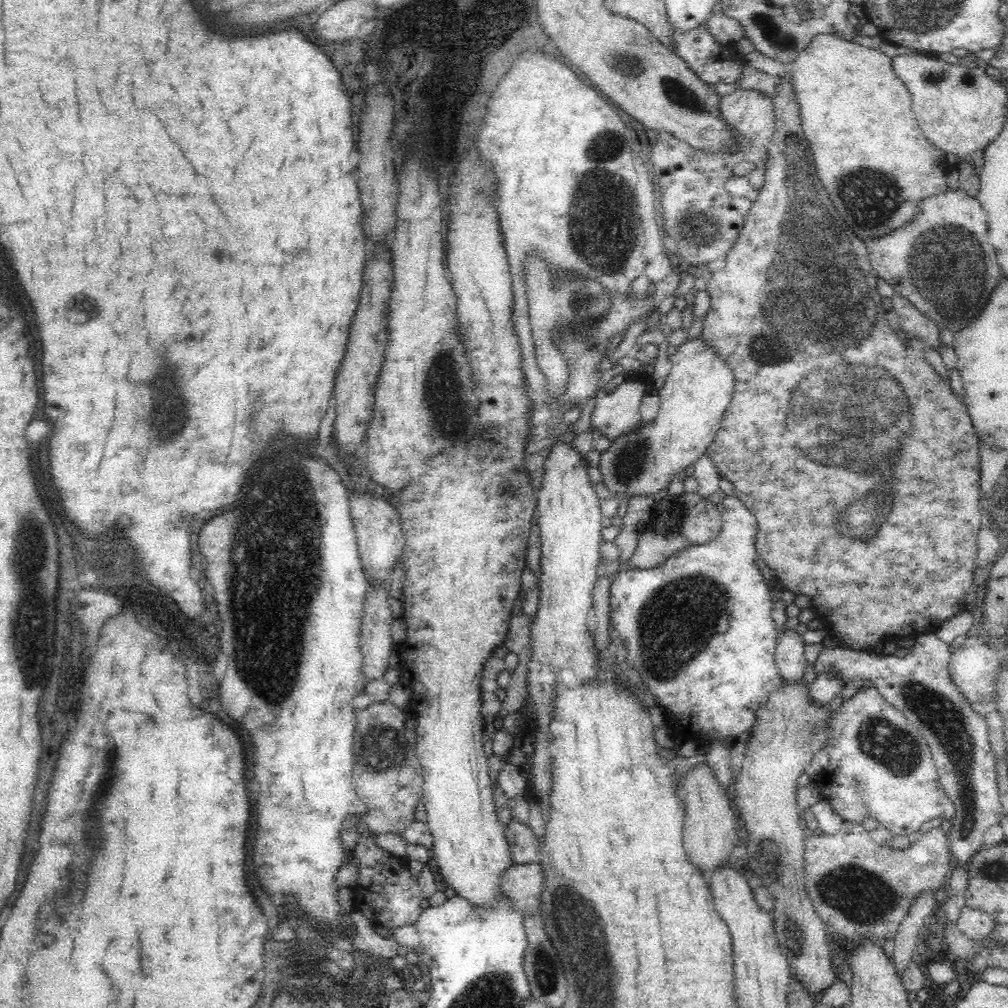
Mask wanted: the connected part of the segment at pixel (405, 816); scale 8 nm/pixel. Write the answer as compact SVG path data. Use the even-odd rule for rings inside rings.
M386 700L372 703L365 710L356 709L354 715L353 787L367 806L367 811L362 815L362 818L368 820L369 827L354 826L352 818L346 819L344 830L342 830L342 845L346 845L346 849L350 851L360 844L364 834L367 834L367 836L372 834L374 838L374 836L386 835L387 833L404 833L405 828L416 821L416 805L423 800L423 766L417 757L416 732L408 725L409 720L405 710L394 706Z

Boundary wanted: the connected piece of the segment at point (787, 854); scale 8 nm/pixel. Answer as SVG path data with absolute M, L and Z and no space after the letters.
M804 682L785 683L776 693L772 693L766 702L757 710L757 721L750 730L748 750L744 757L742 770L732 783L732 802L740 811L741 818L746 821L745 831L750 840L746 844L747 856L743 869L748 875L757 875L760 885L774 898L774 909L770 912L774 921L774 930L778 946L790 964L790 973L804 986L809 988L816 998L824 988L832 986L832 956L826 939L825 922L818 916L812 900L806 893L805 883L805 834L803 818L797 801L797 789L800 787L798 777L805 771L806 764L812 760L812 754L820 748L827 748L830 734L829 721L832 713L827 706L816 705L808 697L809 687Z

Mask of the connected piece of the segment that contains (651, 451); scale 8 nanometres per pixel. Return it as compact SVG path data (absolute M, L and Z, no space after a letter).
M700 337L688 340L678 347L674 356L669 358L669 362L671 372L665 386L655 391L660 399L660 409L656 419L644 424L641 422L638 427L634 427L634 430L622 432L615 439L610 439L610 446L600 454L597 467L586 466L590 483L593 486L597 483L606 486L610 493L620 497L620 502L626 501L628 504L635 496L652 497L664 490L668 491L675 477L694 464L702 455L706 455L714 434L720 428L720 420L726 404L730 402L730 394L734 392L734 376L730 372L731 369Z

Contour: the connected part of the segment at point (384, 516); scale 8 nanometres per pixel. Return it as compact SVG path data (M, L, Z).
M366 492L350 494L349 505L356 533L356 548L362 571L364 571L366 581L368 581L368 588L384 585L399 562L405 545L399 512L395 507L395 503L387 499L387 497L377 498L366 494Z

